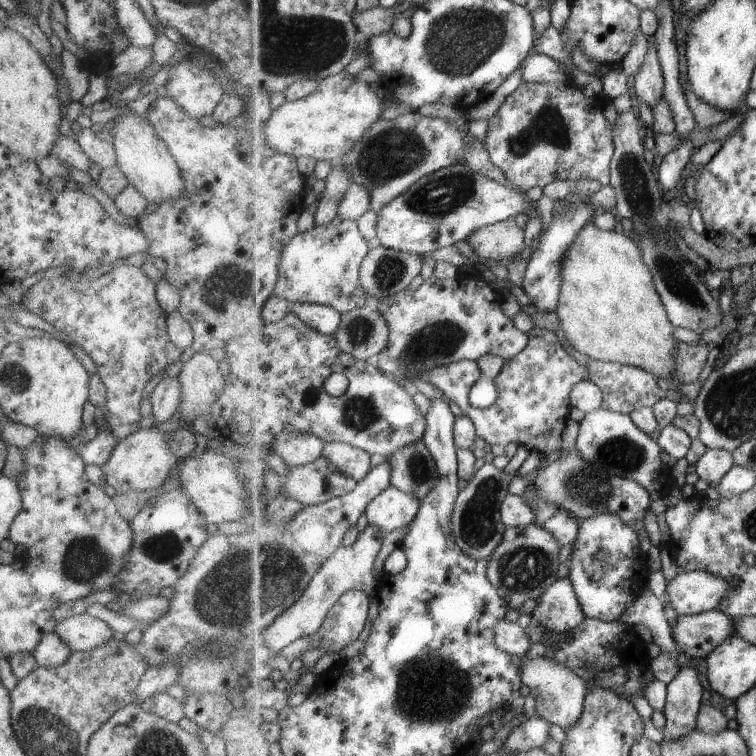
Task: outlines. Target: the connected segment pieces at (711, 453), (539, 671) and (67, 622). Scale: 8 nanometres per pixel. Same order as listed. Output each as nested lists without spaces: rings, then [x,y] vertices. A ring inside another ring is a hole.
[[[709,449],[697,462],[695,477],[718,484],[736,466],[734,453],[726,449]]]
[[[547,655],[530,659],[523,657],[521,666],[522,682],[529,686],[532,695],[536,698],[536,712],[546,718],[548,722],[560,727],[572,728],[576,726],[584,712],[586,712],[586,700],[588,698],[588,684],[579,674],[576,674],[568,664],[558,662],[556,658],[548,658]]]
[[[85,612],[57,622],[54,632],[70,650],[88,652],[112,639],[115,631],[106,621]]]

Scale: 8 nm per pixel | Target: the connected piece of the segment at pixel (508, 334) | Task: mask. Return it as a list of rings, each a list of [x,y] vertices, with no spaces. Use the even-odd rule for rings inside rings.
[[[480,274],[466,276],[464,282],[466,284],[459,284],[457,279],[436,279],[432,276],[419,289],[406,289],[401,293],[389,295],[376,305],[386,316],[392,329],[388,348],[374,360],[384,374],[394,377],[401,385],[412,388],[410,381],[420,379],[422,370],[450,366],[465,360],[478,362],[487,354],[502,355],[505,360],[510,360],[526,350],[530,335],[517,329],[513,320],[506,316],[504,306],[496,304],[496,300],[502,300],[502,296],[492,287],[492,283]]]

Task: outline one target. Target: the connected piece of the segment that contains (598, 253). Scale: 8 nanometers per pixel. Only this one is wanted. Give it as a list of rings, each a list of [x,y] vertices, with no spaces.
[[[592,218],[568,250],[564,262],[562,296],[556,314],[569,343],[591,360],[640,366],[644,370],[650,370],[658,378],[668,378],[670,382],[680,383],[676,358],[676,348],[680,342],[676,338],[677,326],[674,326],[668,314],[668,308],[656,286],[654,274],[644,262],[644,252],[635,235],[618,230],[602,230],[598,228],[595,218]]]

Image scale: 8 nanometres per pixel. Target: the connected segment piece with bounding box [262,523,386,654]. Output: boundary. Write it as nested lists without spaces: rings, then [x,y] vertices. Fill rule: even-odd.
[[[368,523],[354,546],[346,547],[343,545],[338,548],[334,552],[334,556],[330,556],[330,559],[324,562],[324,566],[314,576],[306,594],[292,608],[288,608],[285,614],[282,614],[270,628],[266,628],[266,632],[262,634],[262,638],[266,640],[267,644],[266,652],[280,654],[292,642],[296,642],[304,636],[319,633],[332,607],[349,590],[360,589],[367,592],[372,598],[376,597],[380,583],[378,578],[374,577],[374,562],[382,552],[385,535],[386,532],[382,528]]]

